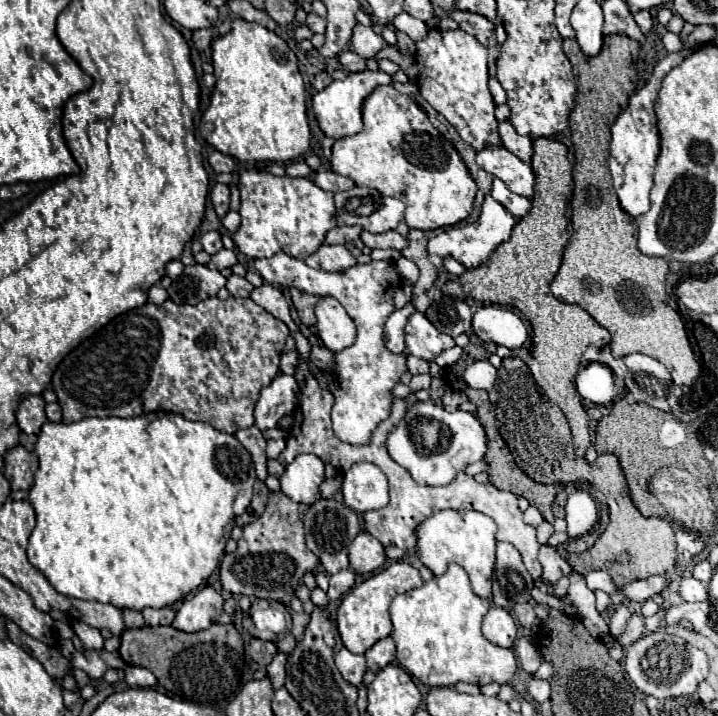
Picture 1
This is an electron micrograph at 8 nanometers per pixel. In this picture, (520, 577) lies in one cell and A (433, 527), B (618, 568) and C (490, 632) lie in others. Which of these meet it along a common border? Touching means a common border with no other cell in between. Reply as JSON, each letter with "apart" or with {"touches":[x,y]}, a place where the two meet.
{"A":{"touches":[494,569]},"B":"apart","C":{"touches":[502,607]}}

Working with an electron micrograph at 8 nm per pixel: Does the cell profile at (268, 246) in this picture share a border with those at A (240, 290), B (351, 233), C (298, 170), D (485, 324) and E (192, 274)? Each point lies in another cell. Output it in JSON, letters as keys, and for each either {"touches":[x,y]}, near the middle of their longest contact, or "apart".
{"A":"apart","B":{"touches":[328,231]},"C":{"touches":[297,177]},"D":"apart","E":"apart"}

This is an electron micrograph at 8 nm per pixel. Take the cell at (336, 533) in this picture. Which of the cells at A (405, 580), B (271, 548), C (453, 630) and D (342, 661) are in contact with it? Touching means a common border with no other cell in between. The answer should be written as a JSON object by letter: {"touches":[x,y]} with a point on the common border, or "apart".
{"A":"apart","B":{"touches":[305,540]},"C":"apart","D":"apart"}

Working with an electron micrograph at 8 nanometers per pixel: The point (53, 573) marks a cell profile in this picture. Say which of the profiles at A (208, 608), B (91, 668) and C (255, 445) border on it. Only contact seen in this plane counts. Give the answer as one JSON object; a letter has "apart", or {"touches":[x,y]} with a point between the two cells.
{"A":{"touches":[189,595]},"B":"apart","C":{"touches":[249,454]}}

